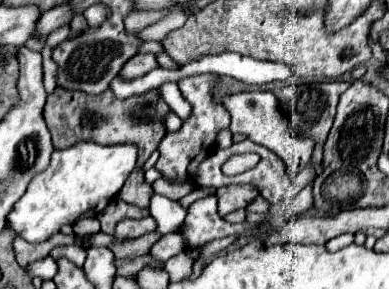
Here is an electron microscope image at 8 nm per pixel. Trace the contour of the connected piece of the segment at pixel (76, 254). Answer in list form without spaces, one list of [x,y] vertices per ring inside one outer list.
[[[60,246],[54,248],[54,250],[50,252],[50,256],[55,260],[64,256],[72,261],[76,266],[82,267],[87,257],[87,251],[78,246]]]

